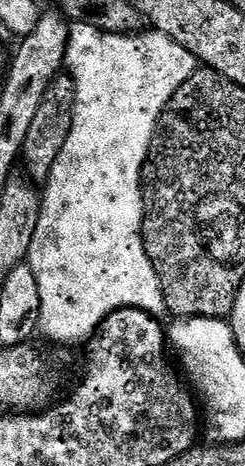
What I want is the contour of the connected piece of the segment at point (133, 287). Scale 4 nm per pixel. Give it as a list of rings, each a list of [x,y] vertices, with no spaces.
[[[79,24],[69,25],[69,36],[66,39],[66,52],[64,68],[71,80],[74,81],[74,113],[71,116],[70,133],[64,142],[60,154],[54,159],[50,167],[50,175],[44,181],[44,191],[40,199],[42,208],[38,211],[38,221],[30,239],[30,254],[28,263],[32,274],[36,274],[36,286],[40,286],[40,306],[36,315],[36,324],[42,327],[46,336],[51,336],[51,341],[82,340],[89,341],[102,327],[102,321],[107,316],[112,316],[124,308],[139,308],[158,318],[166,312],[164,294],[160,286],[160,278],[152,266],[152,262],[146,253],[146,247],[142,241],[142,163],[146,161],[146,152],[150,149],[150,143],[154,137],[154,131],[158,128],[158,119],[166,109],[166,103],[176,94],[176,90],[192,74],[198,71],[200,61],[192,55],[187,48],[180,46],[180,42],[172,42],[162,32],[153,30],[139,30],[133,34],[124,32],[105,32],[98,30],[96,26]]]

